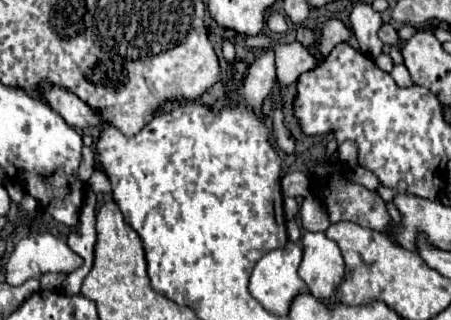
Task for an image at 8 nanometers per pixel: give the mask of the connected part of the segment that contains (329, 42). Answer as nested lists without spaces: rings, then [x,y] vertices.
[[[329,20],[321,30],[321,42],[315,50],[317,50],[317,54],[329,54],[331,48],[335,48],[339,42],[347,40],[349,36],[351,36],[351,32],[347,30],[347,26],[343,26],[341,20]]]

